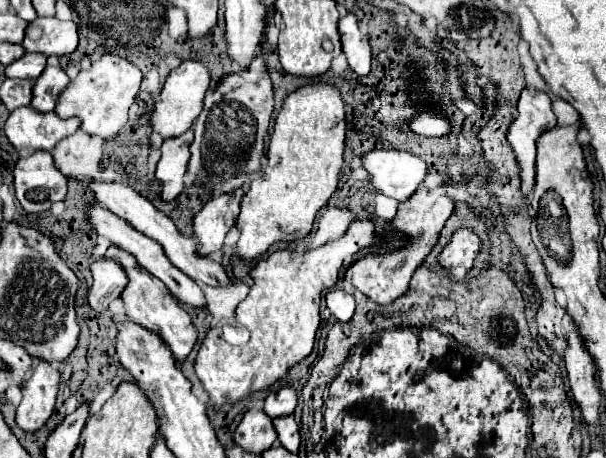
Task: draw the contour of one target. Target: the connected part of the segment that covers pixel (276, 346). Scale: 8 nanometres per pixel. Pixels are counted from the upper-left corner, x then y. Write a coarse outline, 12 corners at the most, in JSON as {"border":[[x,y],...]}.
{"border":[[369,219],[251,271],[195,373],[215,409],[271,387],[311,353],[321,291],[375,243]]}

